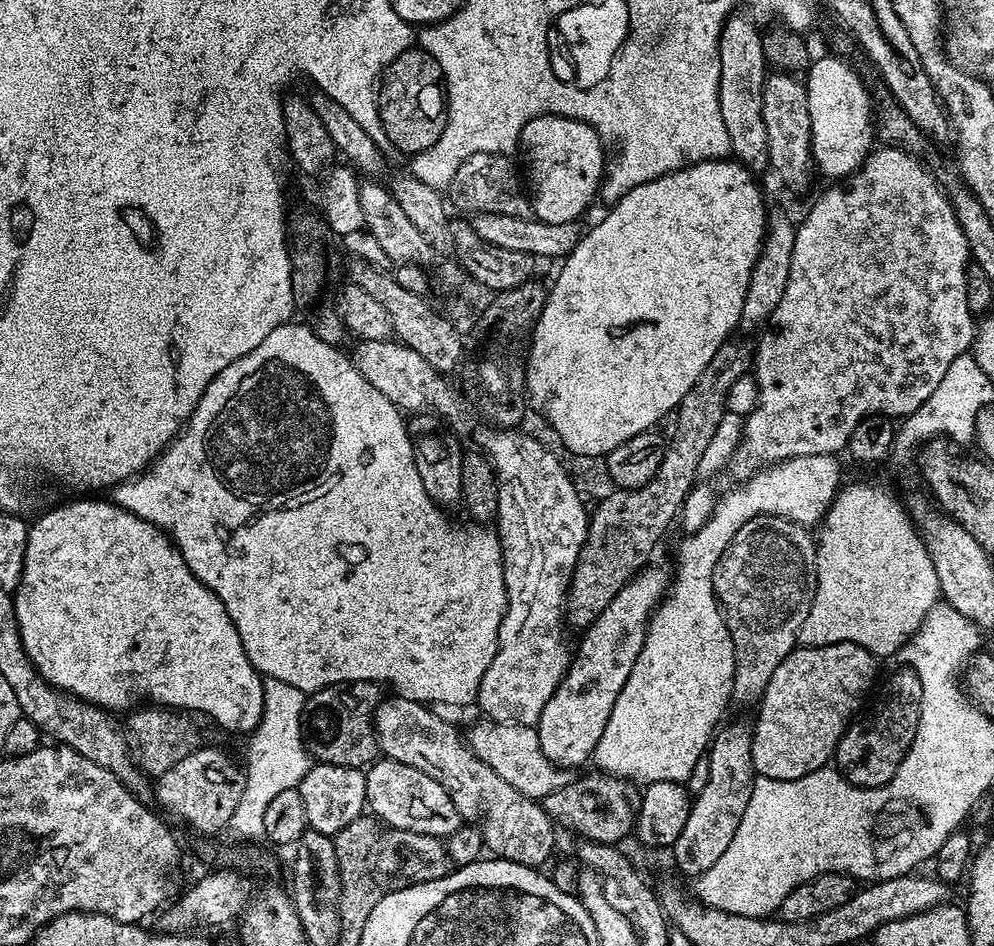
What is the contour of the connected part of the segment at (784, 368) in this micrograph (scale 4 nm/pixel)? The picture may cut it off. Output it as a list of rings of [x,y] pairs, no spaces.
[[[887,146],[877,147],[869,152],[868,159],[849,176],[839,182],[832,182],[828,189],[813,202],[804,216],[804,221],[796,224],[794,254],[790,254],[790,279],[782,293],[782,302],[774,310],[772,319],[763,329],[756,352],[754,348],[754,375],[758,382],[760,397],[758,406],[743,421],[742,435],[738,445],[738,456],[748,464],[771,466],[781,464],[790,458],[802,458],[806,454],[831,456],[840,454],[848,447],[854,426],[867,416],[887,416],[903,418],[909,416],[938,387],[938,382],[946,375],[946,369],[954,358],[965,355],[976,337],[976,324],[970,306],[966,306],[966,270],[970,263],[966,234],[958,226],[958,218],[950,206],[944,189],[936,182],[931,171],[927,172],[911,152]]]

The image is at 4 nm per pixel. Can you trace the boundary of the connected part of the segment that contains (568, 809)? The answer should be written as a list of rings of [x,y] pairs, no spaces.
[[[592,770],[589,776],[579,776],[566,786],[545,796],[542,803],[549,816],[568,828],[577,828],[583,839],[598,844],[619,845],[620,840],[633,835],[638,811],[638,788],[635,783],[615,774]]]

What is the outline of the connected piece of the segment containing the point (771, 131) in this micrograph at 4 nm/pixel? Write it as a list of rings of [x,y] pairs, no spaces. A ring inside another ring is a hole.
[[[776,70],[764,81],[762,94],[762,122],[766,124],[766,142],[768,143],[768,162],[771,171],[780,175],[780,180],[792,192],[804,192],[812,184],[814,161],[812,146],[814,133],[810,126],[808,109],[808,89],[805,81],[796,74]]]

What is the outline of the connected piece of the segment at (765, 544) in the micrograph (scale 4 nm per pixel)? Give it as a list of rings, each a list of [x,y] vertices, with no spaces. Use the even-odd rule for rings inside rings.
[[[755,516],[730,538],[730,546],[716,563],[712,575],[712,585],[716,591],[716,599],[728,621],[728,629],[732,635],[736,650],[736,670],[732,700],[740,704],[755,705],[764,695],[766,686],[778,670],[778,662],[790,655],[797,647],[798,637],[806,618],[810,614],[810,606],[816,593],[816,545],[817,537],[812,536],[805,525],[788,520],[784,516]]]

